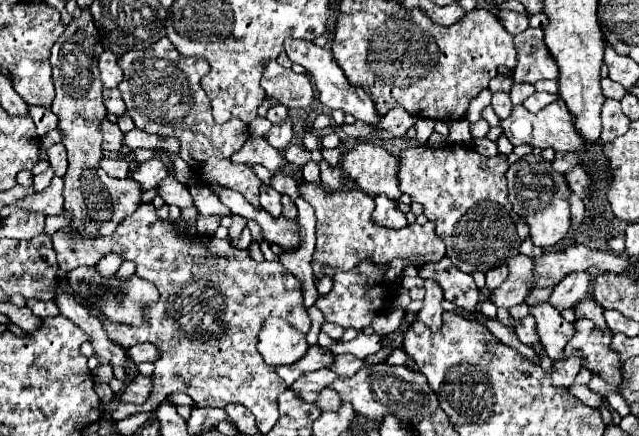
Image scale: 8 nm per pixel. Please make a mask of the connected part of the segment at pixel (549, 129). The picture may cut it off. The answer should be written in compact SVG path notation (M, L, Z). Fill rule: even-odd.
M562 99L546 105L538 113L530 113L524 105L518 105L512 109L512 115L506 119L500 119L502 133L512 141L512 145L532 145L540 149L554 149L554 151L584 151L586 145L580 139L580 135L574 129L574 117L566 109L566 103Z

